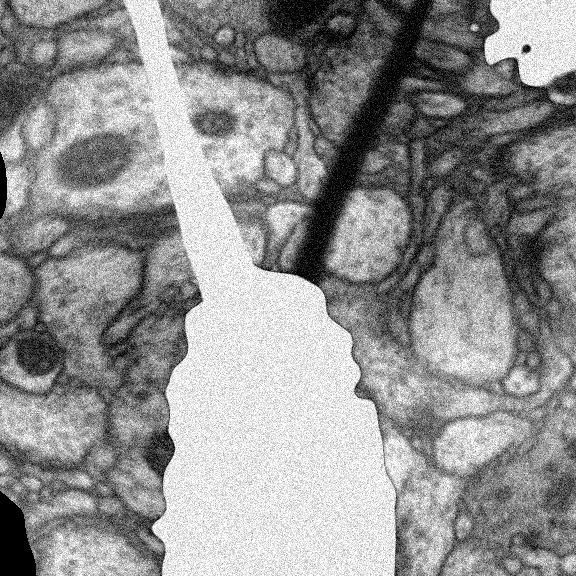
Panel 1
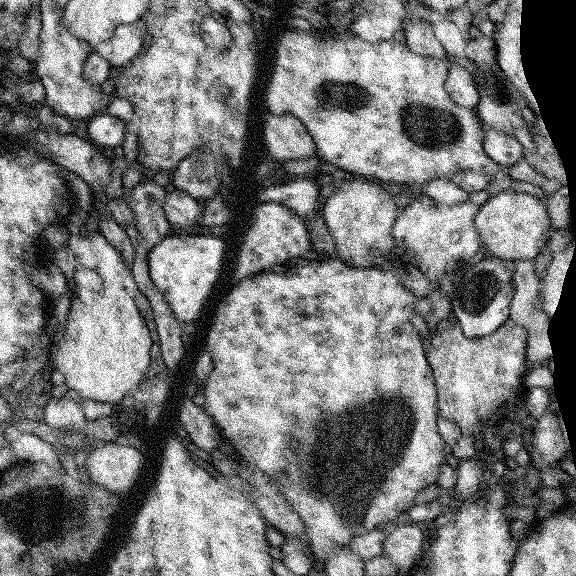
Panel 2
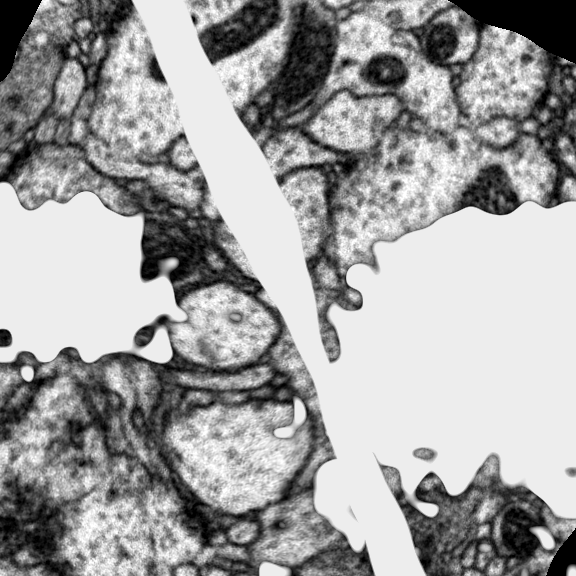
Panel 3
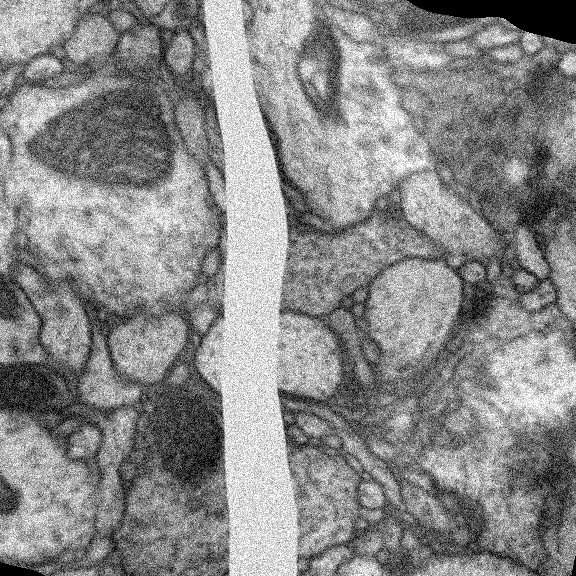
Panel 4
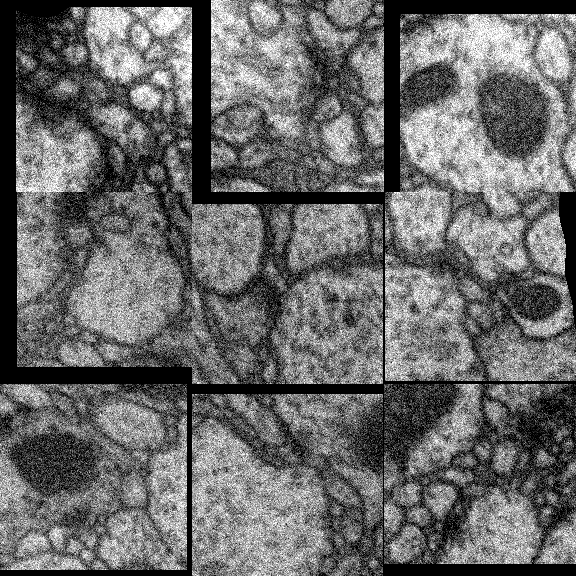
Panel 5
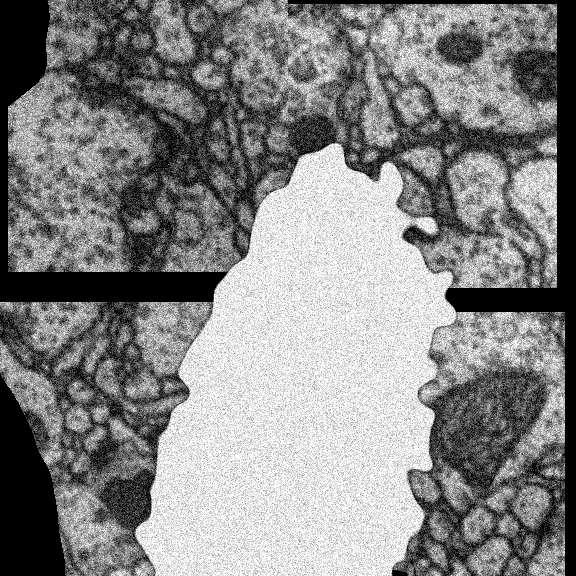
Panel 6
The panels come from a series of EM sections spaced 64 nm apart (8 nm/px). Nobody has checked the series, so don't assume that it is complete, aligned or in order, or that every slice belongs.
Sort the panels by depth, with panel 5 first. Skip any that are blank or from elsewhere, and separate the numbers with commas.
5, 2, 6, 1, 4, 3

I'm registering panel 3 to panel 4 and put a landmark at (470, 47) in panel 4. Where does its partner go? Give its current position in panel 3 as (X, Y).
(482, 536)

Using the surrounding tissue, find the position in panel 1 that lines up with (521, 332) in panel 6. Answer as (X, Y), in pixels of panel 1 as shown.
(151, 390)

